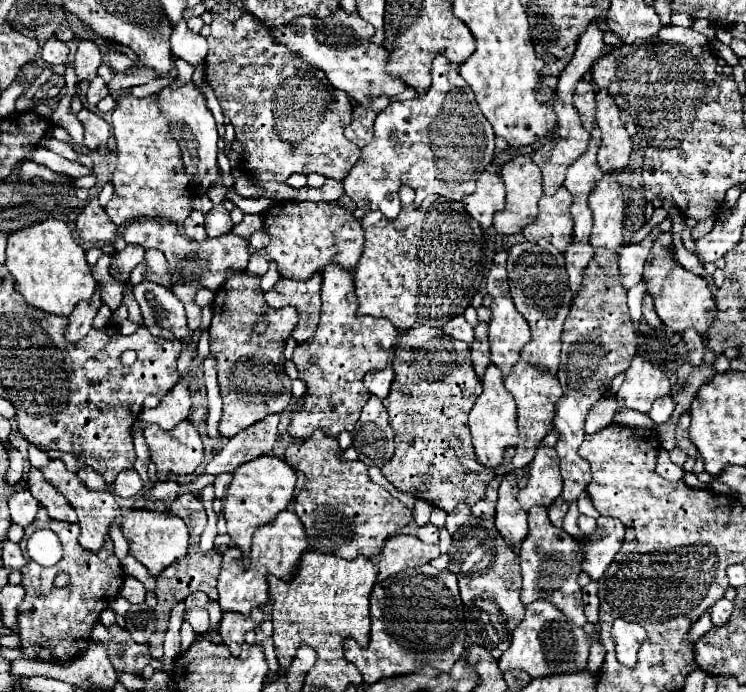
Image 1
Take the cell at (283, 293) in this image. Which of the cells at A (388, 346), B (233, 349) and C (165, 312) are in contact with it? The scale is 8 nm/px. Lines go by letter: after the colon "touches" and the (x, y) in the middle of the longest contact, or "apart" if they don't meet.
A: touches (319, 311)
B: touches (281, 307)
C: apart

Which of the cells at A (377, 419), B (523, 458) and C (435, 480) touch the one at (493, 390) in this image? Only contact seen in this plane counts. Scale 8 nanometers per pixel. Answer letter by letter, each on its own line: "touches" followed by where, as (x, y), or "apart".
A: apart
B: touches (516, 410)
C: touches (470, 431)

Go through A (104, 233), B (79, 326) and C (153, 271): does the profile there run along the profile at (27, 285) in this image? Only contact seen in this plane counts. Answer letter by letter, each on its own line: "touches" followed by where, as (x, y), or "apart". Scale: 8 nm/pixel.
A: touches (75, 234)
B: touches (83, 299)
C: apart

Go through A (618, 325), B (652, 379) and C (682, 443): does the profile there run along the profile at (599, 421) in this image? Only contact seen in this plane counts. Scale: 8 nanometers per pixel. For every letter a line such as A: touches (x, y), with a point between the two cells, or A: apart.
A: touches (590, 408)
B: touches (616, 402)
C: apart

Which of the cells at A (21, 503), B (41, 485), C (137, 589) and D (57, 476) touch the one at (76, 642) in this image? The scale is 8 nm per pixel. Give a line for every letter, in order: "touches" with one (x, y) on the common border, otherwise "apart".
A: touches (34, 518)
B: touches (56, 518)
C: touches (121, 585)
D: touches (81, 545)

